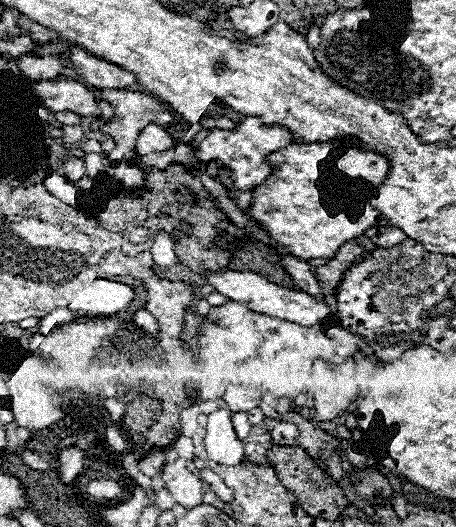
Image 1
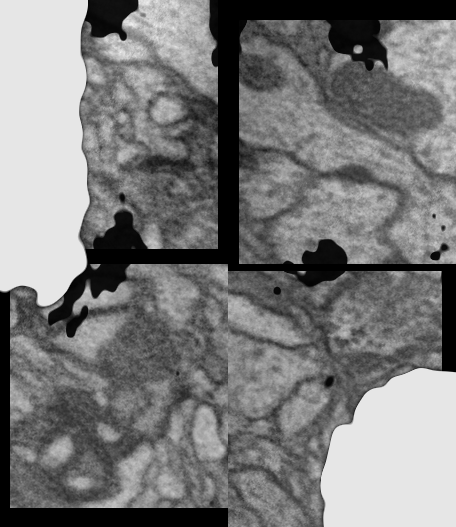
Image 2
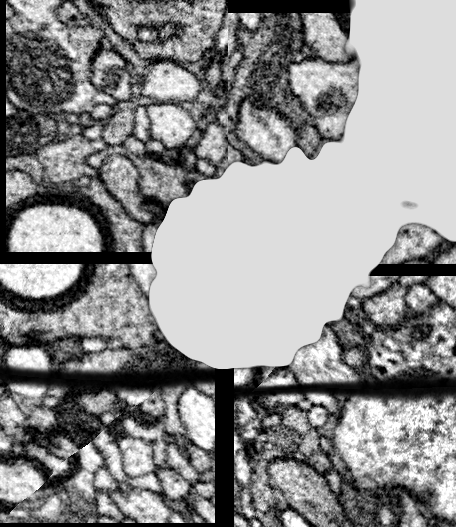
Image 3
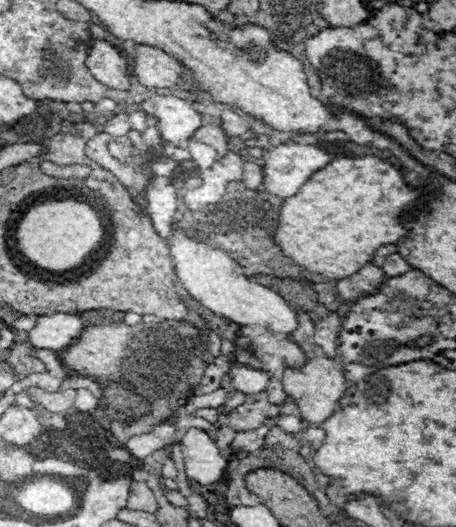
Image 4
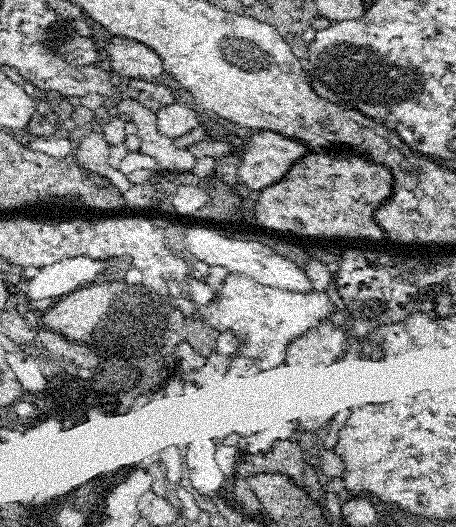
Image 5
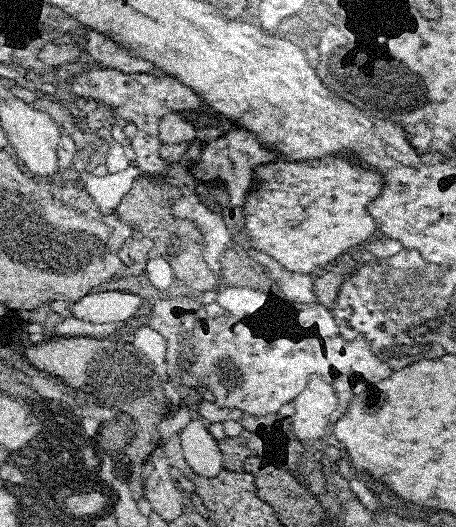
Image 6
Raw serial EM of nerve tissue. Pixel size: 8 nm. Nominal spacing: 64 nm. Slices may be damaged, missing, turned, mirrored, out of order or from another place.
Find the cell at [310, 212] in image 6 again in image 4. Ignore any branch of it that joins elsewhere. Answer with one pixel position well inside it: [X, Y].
[333, 227]

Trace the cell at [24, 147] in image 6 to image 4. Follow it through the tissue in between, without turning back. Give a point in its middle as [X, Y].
[4, 101]

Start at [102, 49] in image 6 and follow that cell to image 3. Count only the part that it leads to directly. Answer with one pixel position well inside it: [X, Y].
[165, 82]

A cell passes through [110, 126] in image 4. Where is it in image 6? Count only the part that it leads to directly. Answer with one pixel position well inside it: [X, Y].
[116, 161]

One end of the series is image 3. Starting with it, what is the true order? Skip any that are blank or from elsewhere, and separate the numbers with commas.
3, 4, 5, 2, 1, 6

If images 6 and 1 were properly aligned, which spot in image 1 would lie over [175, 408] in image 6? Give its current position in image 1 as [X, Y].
[198, 393]

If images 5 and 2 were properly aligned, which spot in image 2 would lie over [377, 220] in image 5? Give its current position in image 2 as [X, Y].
[391, 236]

